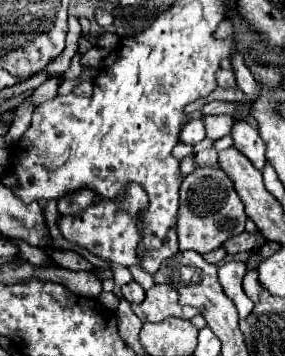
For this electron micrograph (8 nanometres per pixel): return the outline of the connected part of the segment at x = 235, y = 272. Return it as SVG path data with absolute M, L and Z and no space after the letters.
M231 260L219 268L219 282L221 282L225 294L237 306L237 312L241 318L247 318L247 314L253 310L253 302L247 298L247 294L243 292L243 286L241 286L245 272L247 272L247 264L235 262L235 260Z

